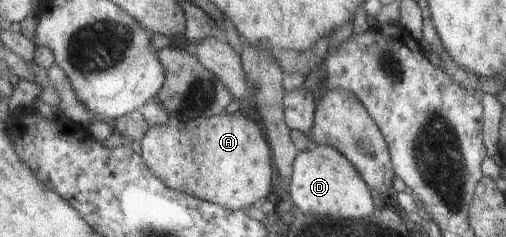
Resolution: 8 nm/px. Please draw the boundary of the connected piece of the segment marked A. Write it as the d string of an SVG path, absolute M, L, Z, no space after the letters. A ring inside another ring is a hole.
M224 113L184 123L172 123L170 119L166 127L150 127L140 142L146 165L150 165L170 189L194 193L194 197L202 197L204 201L242 211L264 201L272 189L270 149L260 127L244 115Z

